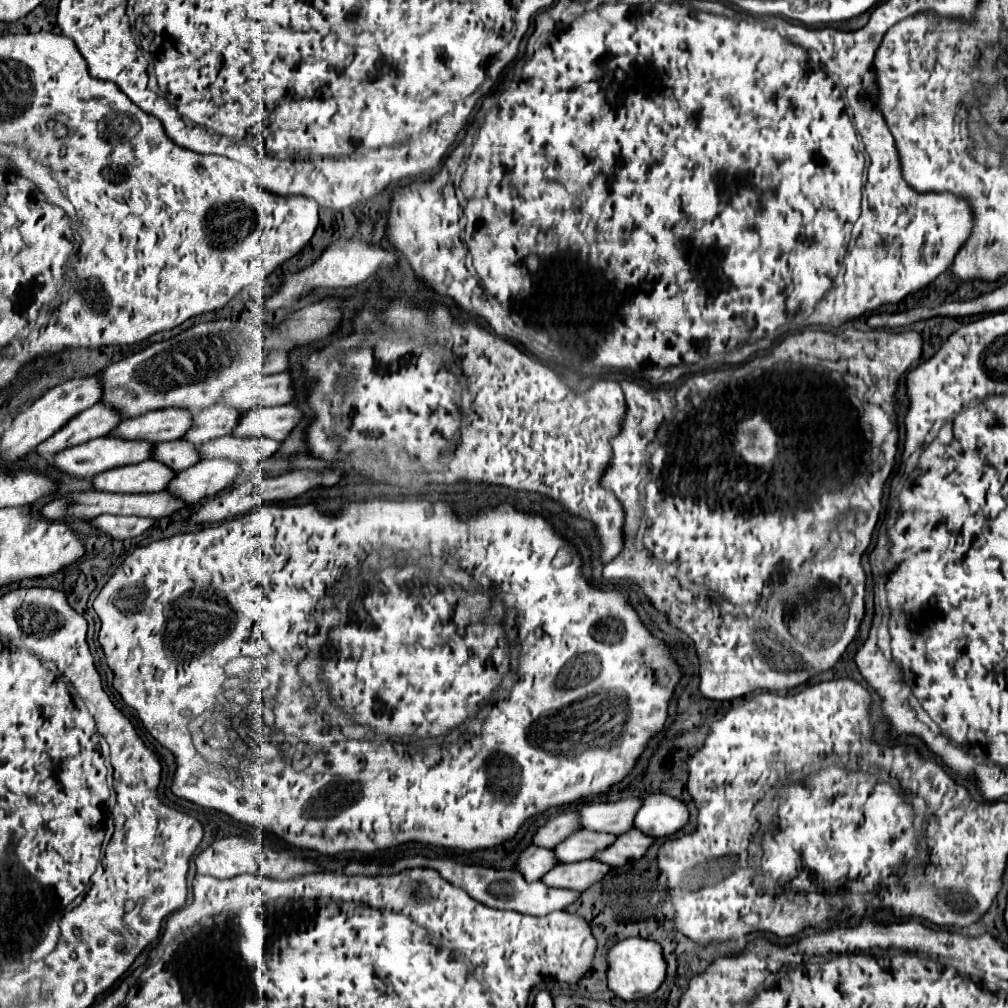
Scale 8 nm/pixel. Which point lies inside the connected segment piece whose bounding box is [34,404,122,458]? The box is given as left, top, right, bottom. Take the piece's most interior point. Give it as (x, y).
(98, 420)

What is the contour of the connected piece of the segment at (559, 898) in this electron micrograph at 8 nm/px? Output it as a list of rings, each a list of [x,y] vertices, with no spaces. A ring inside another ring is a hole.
[[[422,856],[422,868],[434,868],[436,872],[440,872],[444,880],[448,880],[450,884],[456,884],[458,888],[464,888],[474,900],[478,900],[484,906],[492,906],[498,910],[516,910],[520,914],[544,916],[554,910],[564,910],[568,904],[576,902],[576,896],[580,896],[576,890],[548,888],[542,882],[528,884],[516,870],[494,870],[486,866],[462,864],[462,862],[448,860],[448,858],[426,858],[426,856]]]

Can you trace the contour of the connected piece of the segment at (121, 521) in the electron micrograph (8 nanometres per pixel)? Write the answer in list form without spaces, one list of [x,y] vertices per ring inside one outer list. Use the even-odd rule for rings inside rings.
[[[102,514],[90,522],[96,530],[108,534],[114,540],[126,540],[140,536],[144,530],[148,530],[154,520],[152,518],[142,518],[142,516],[110,516]]]

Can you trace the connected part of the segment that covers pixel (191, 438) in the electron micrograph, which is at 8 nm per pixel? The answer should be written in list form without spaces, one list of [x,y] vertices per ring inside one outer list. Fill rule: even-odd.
[[[212,404],[194,414],[192,428],[182,438],[186,442],[200,446],[208,440],[226,436],[232,424],[236,424],[236,416],[240,416],[240,412],[236,412],[234,408],[228,408],[226,404]]]

